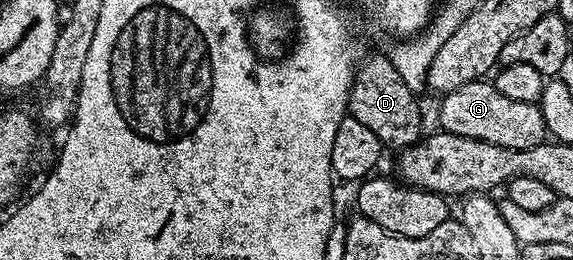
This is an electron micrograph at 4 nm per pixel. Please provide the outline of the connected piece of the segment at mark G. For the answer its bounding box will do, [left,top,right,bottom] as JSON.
[439,79,550,150]

